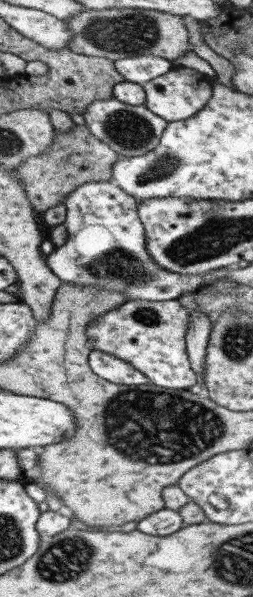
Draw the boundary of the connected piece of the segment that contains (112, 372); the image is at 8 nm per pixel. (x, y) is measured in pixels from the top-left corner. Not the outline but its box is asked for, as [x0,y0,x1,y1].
[87,349,149,385]

